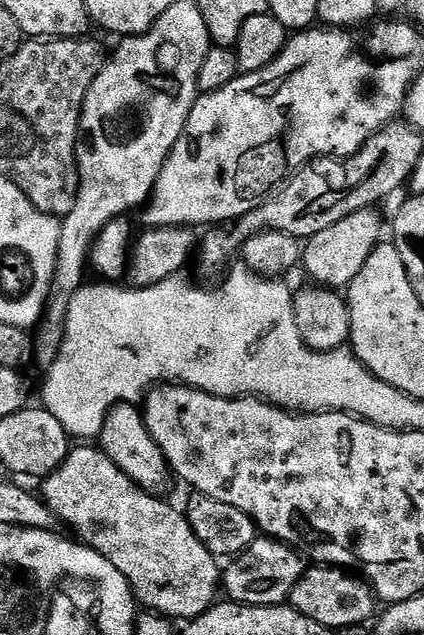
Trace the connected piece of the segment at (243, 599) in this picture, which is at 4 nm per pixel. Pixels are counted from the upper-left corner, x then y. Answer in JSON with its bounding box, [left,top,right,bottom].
[222,536,306,606]

